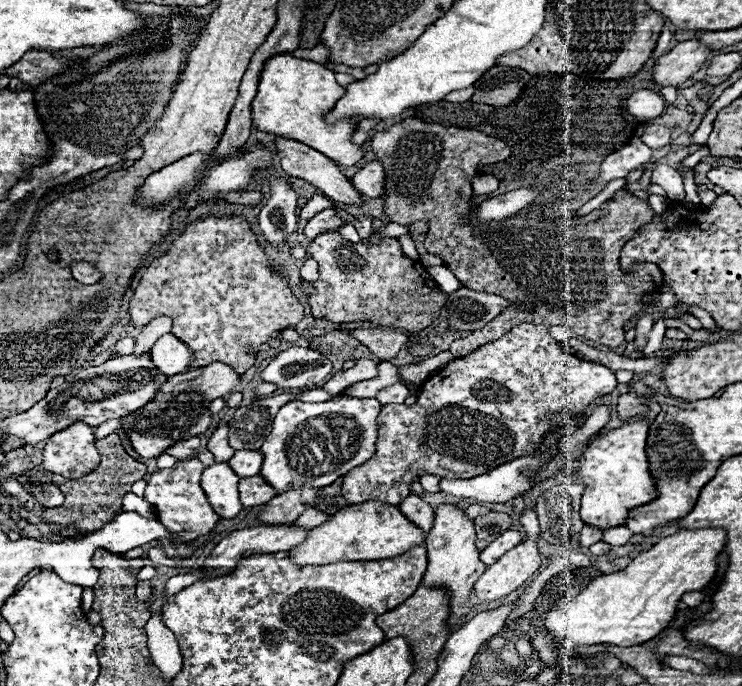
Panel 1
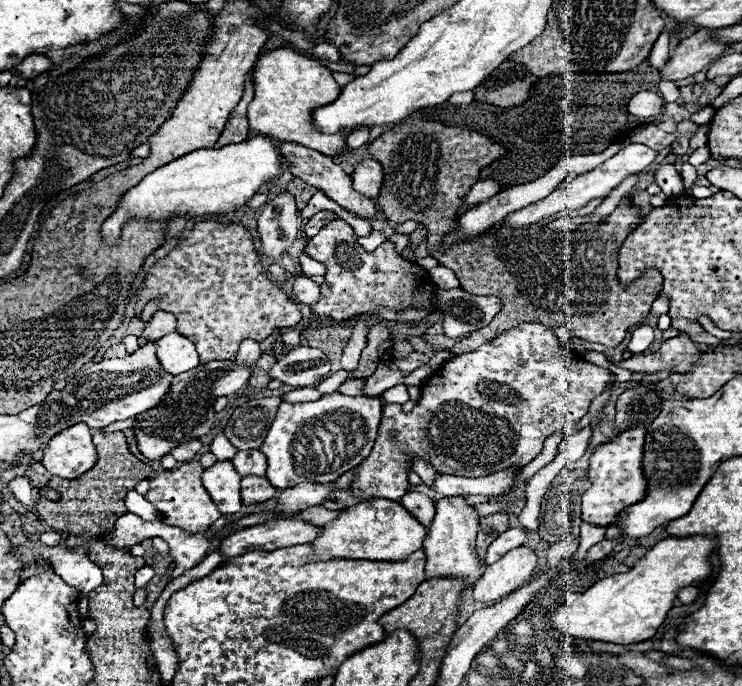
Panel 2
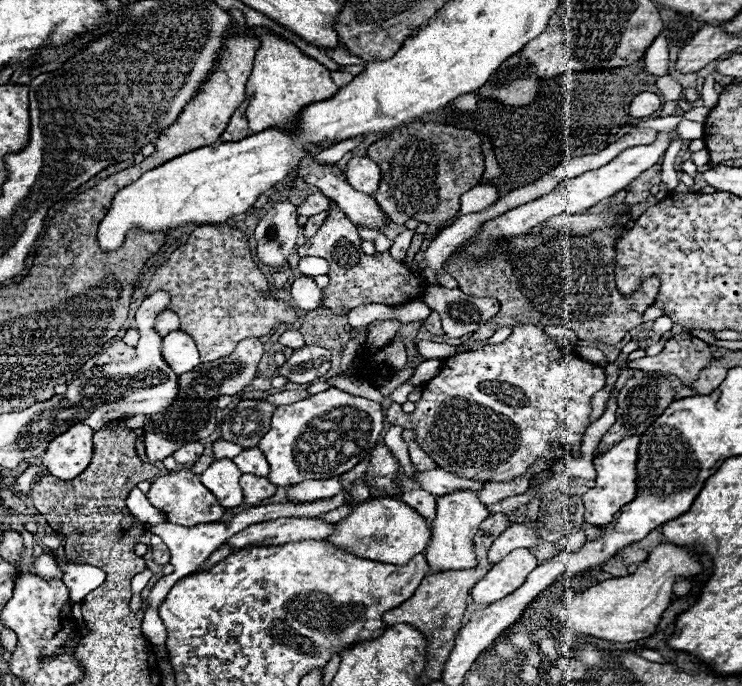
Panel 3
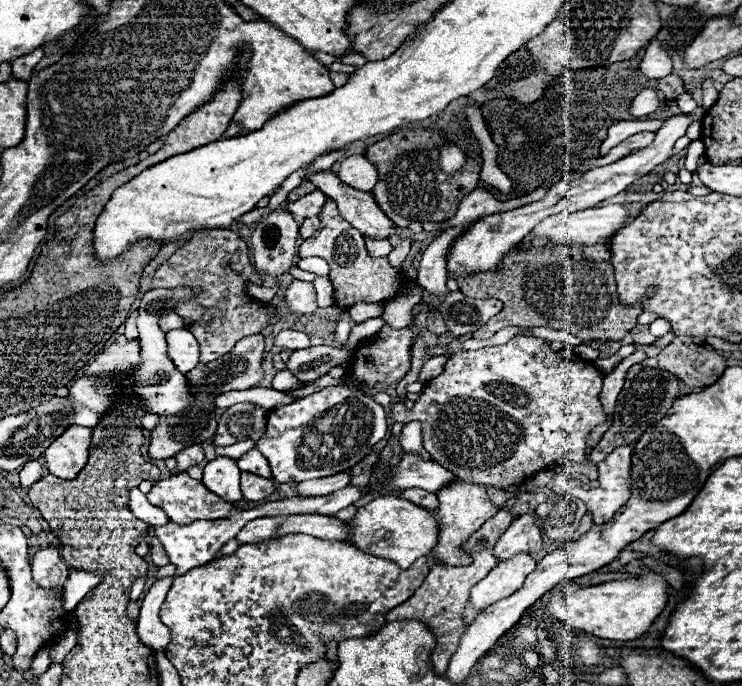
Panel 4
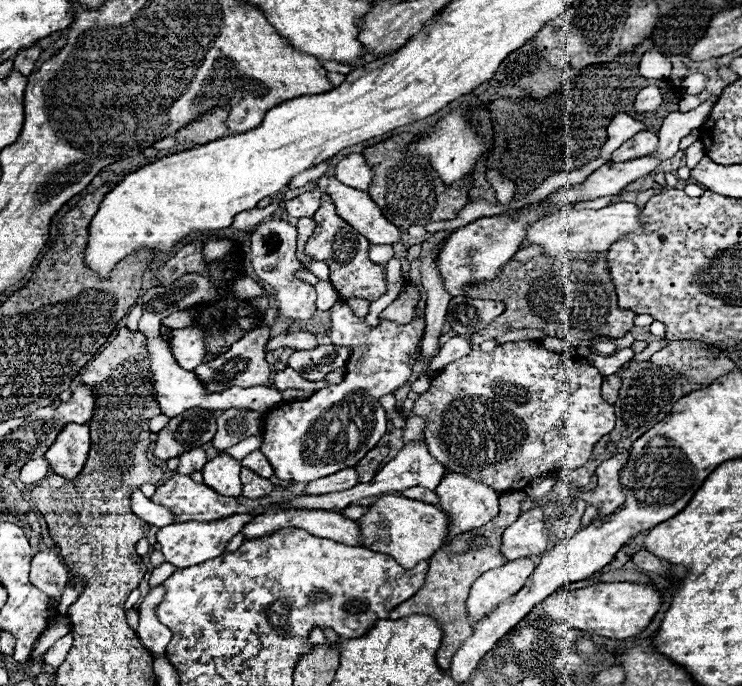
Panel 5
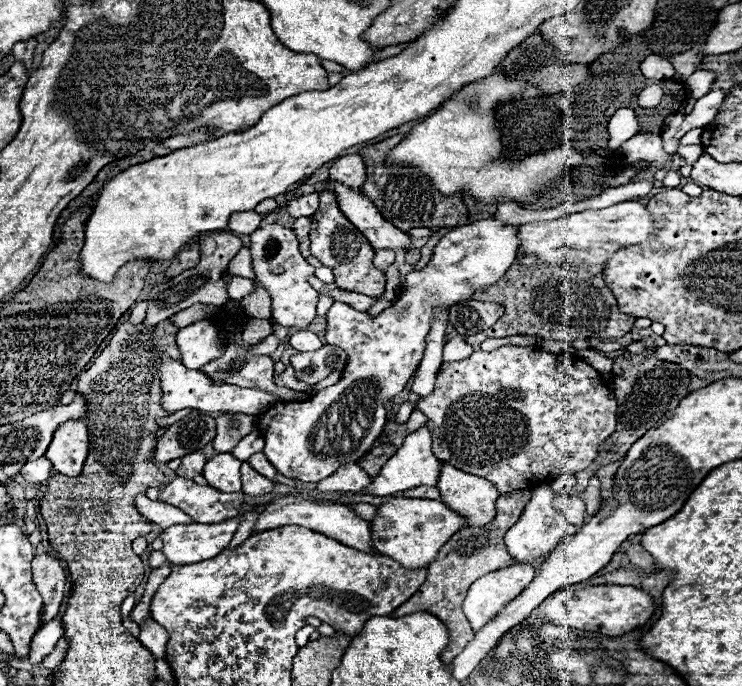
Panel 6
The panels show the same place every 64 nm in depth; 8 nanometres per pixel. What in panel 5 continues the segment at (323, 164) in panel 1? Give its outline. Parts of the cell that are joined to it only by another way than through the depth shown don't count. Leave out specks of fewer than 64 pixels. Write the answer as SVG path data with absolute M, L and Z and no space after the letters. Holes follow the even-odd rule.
M322 176L316 184L322 192L332 196L338 214L366 236L370 244L396 244L402 240L400 230L392 222L384 220L384 214L364 190L348 188L332 176Z

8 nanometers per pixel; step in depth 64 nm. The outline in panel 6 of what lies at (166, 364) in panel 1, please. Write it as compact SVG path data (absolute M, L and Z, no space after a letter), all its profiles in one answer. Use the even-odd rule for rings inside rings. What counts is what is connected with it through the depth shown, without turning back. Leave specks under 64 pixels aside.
M198 320L178 332L178 350L182 354L182 364L190 370L200 370L204 364L220 358L226 344L220 342L220 330L210 320Z

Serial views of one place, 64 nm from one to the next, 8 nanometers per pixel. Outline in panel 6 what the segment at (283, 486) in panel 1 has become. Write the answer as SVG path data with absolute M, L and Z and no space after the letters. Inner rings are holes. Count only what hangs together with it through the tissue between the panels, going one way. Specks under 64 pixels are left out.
M494 218L480 220L466 226L456 226L452 232L444 234L442 240L436 244L432 258L428 266L422 270L414 270L406 274L406 280L400 288L398 298L390 308L380 312L378 316L370 316L368 312L358 312L348 304L332 304L332 308L326 314L326 338L330 346L338 346L348 354L346 368L342 372L342 378L320 390L316 396L304 402L278 402L268 412L258 416L258 430L266 440L264 454L272 462L272 466L288 476L302 482L320 482L326 476L330 476L340 464L356 462L360 456L364 456L374 440L382 434L386 424L386 400L394 400L408 380L414 376L424 348L426 348L426 336L432 328L432 316L436 308L448 310L450 306L470 300L474 292L486 290L492 284L496 284L506 270L514 264L518 252L518 238L516 238L516 226L504 226Z

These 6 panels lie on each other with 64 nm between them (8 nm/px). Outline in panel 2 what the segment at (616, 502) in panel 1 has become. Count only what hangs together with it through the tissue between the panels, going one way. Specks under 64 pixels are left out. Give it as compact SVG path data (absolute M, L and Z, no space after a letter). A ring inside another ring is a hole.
M632 428L620 434L616 440L600 444L590 456L588 478L592 488L582 494L582 520L596 526L610 526L618 520L618 514L628 504L644 498L644 476L642 476L642 446L646 428Z

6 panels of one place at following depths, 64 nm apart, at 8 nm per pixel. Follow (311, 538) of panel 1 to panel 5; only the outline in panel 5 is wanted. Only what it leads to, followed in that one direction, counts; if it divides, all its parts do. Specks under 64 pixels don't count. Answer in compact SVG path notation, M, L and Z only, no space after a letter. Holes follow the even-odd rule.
M382 496L368 508L368 516L358 520L362 528L362 542L368 550L392 556L406 570L422 560L430 560L448 538L448 514L434 504L420 500L404 500L404 496Z

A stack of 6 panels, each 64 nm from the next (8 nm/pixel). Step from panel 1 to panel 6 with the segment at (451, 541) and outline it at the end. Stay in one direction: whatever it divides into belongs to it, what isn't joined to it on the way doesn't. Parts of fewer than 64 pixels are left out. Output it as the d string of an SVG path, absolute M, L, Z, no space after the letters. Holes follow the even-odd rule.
M446 462L440 466L438 488L444 504L452 506L454 512L468 518L468 526L488 524L496 516L496 496L500 492L484 478L462 472Z

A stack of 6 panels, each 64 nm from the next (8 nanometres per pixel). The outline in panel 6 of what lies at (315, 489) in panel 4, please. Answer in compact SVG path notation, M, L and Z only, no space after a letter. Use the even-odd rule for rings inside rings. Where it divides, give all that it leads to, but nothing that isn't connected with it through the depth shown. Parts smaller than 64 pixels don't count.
M342 464L332 476L318 482L320 492L362 492L372 484L372 478L356 464Z

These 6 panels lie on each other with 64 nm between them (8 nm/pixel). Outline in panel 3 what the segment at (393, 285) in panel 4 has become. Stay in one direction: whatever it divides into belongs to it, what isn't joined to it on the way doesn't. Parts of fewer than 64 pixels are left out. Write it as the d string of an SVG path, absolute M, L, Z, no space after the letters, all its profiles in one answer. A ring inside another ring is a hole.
M336 204L330 206L328 210L328 218L324 220L324 224L318 228L318 232L298 248L300 256L320 256L324 260L328 260L330 264L330 284L324 290L324 308L334 310L336 314L348 314L348 310L362 306L362 304L388 304L388 306L396 306L396 304L404 304L416 298L422 298L424 288L428 288L428 284L424 284L422 276L412 272L406 264L392 260L392 256L388 252L382 254L382 258L374 258L364 254L362 250L362 238L358 236L358 228L340 212L340 208Z

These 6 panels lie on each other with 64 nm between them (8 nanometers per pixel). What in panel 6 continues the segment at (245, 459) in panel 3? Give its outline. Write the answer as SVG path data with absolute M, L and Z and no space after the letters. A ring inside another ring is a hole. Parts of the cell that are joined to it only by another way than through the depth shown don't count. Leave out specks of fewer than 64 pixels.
M256 454L256 456L252 456L252 460L248 460L248 462L252 464L252 468L254 468L258 474L266 476L268 480L272 480L272 478L276 476L276 468L272 468L272 464L268 462L268 458L266 458L264 454Z

